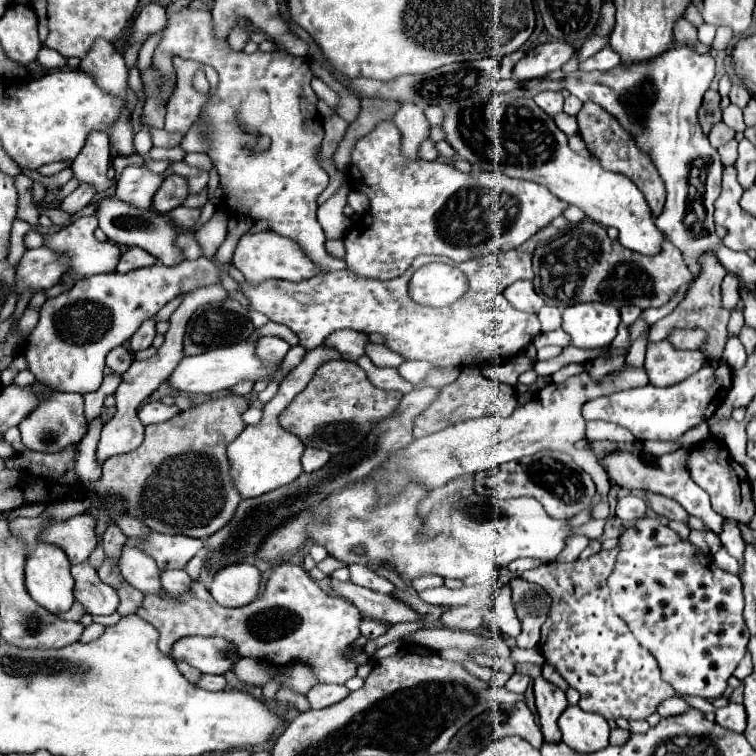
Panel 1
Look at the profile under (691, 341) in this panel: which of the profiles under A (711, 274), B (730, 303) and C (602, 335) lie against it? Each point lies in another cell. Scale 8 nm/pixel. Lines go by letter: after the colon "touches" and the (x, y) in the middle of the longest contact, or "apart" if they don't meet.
A: touches (690, 328)
B: apart
C: apart

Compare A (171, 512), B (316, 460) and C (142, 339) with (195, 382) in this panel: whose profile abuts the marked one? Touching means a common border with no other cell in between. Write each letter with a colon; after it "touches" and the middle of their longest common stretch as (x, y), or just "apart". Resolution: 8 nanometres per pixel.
A: touches (219, 394)
B: apart
C: apart

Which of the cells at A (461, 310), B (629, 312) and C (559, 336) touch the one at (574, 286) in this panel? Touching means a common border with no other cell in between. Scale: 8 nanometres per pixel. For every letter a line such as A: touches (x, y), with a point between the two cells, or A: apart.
A: touches (532, 266)
B: touches (632, 304)
C: apart

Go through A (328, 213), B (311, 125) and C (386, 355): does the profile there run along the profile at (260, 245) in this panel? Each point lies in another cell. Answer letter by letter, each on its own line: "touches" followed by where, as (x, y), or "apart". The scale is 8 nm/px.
A: apart
B: touches (299, 246)
C: apart

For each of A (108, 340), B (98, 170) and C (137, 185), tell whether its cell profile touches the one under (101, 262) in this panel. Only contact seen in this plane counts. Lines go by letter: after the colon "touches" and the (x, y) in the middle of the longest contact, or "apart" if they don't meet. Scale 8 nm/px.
A: touches (95, 274)
B: apart
C: apart

